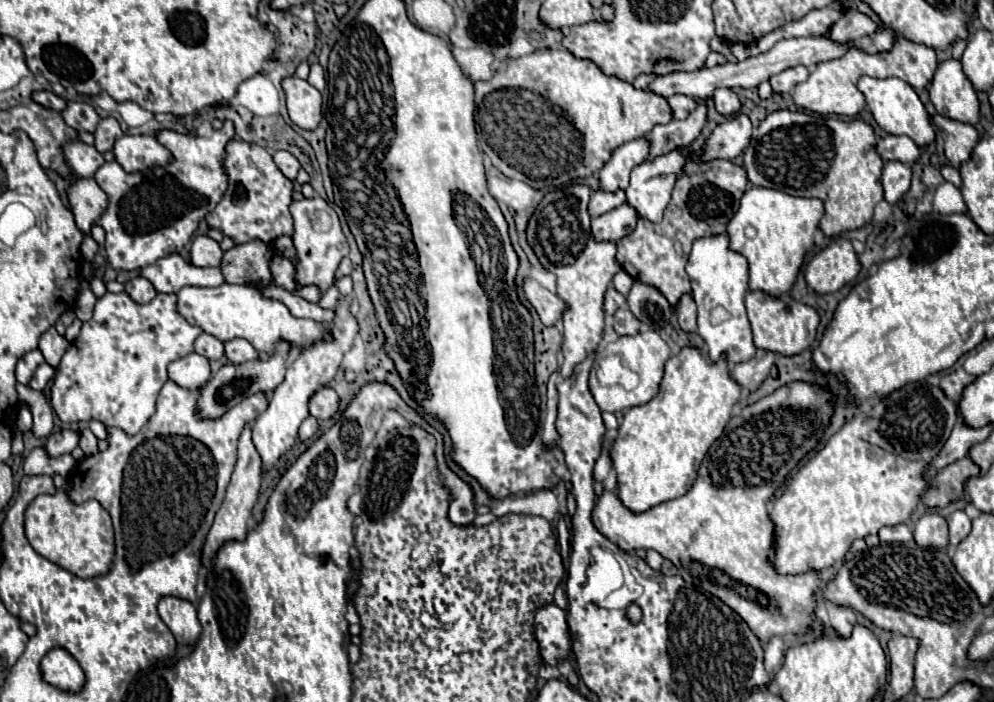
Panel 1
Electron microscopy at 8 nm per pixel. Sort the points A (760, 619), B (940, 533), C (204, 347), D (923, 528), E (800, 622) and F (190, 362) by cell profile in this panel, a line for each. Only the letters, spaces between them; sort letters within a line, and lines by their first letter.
A E
B D
C
F

